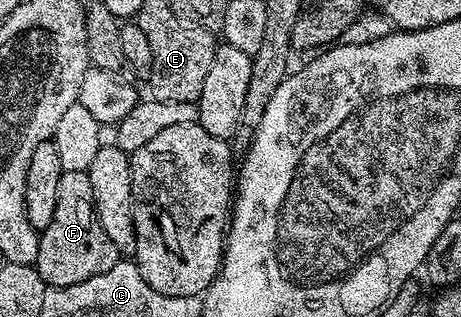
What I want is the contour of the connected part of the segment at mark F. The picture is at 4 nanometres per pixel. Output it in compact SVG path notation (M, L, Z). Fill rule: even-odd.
M62 172L55 198L55 215L51 218L51 223L40 230L37 238L35 268L39 275L45 280L46 286L67 287L111 271L117 260L119 254L115 243L107 239L107 231L103 231L97 218L88 172Z

